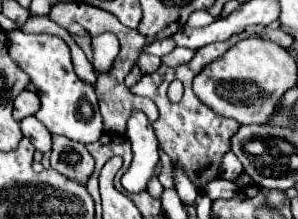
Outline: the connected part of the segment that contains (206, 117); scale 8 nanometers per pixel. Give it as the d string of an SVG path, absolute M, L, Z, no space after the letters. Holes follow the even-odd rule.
M240 33L228 41L222 43L210 43L200 47L200 51L196 51L196 55L192 57L190 63L180 65L176 69L162 65L158 71L150 73L150 75L142 75L142 79L130 89L134 95L144 95L148 99L152 99L160 111L160 117L152 123L154 133L160 141L160 147L166 155L170 155L172 163L176 163L186 175L188 179L194 183L194 187L198 189L200 195L206 193L206 185L214 179L220 177L220 165L222 165L222 157L230 151L232 147L232 137L236 135L240 123L236 123L234 119L222 117L214 111L210 111L208 107L204 107L204 103L200 103L200 99L196 99L194 91L192 91L192 79L202 71L204 65L212 63L214 59L222 57L236 41L244 39L244 37L252 37L250 33ZM180 79L184 83L184 97L180 103L172 103L166 95L166 89L170 85L170 81Z

